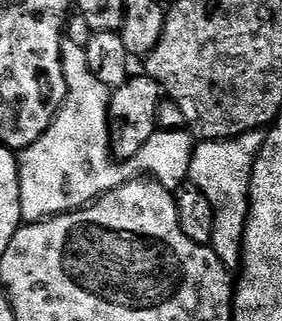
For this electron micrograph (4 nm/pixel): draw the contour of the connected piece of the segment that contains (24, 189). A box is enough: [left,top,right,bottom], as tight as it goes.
[18,37,264,271]

